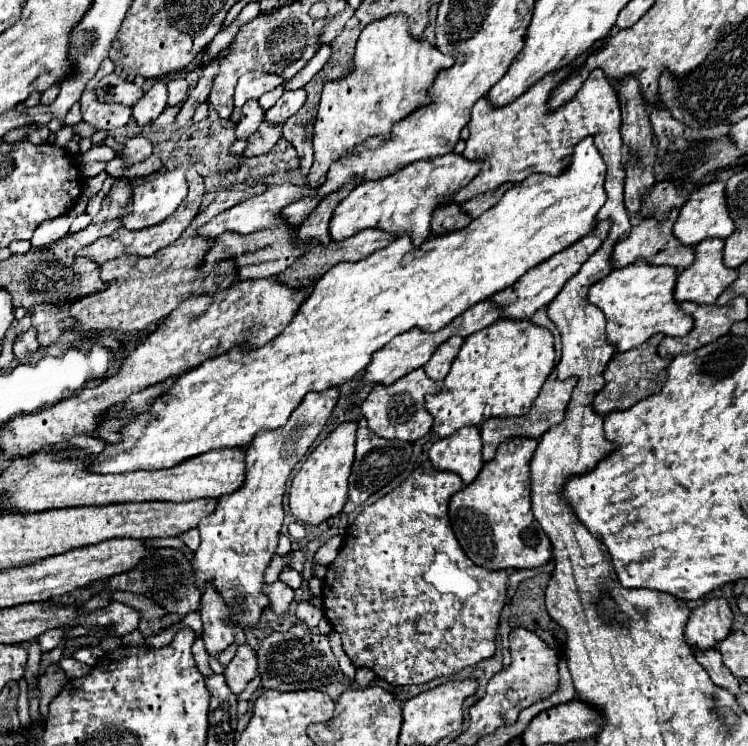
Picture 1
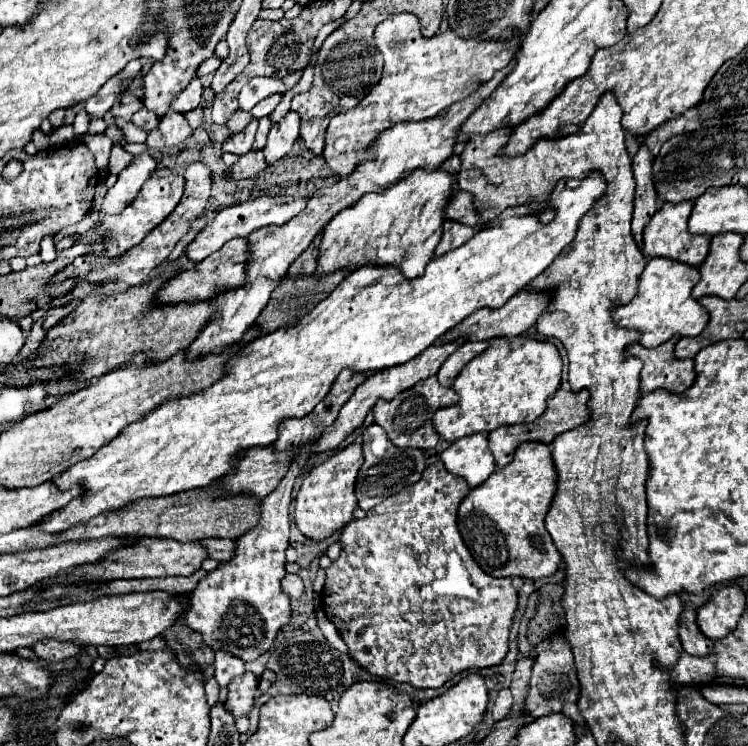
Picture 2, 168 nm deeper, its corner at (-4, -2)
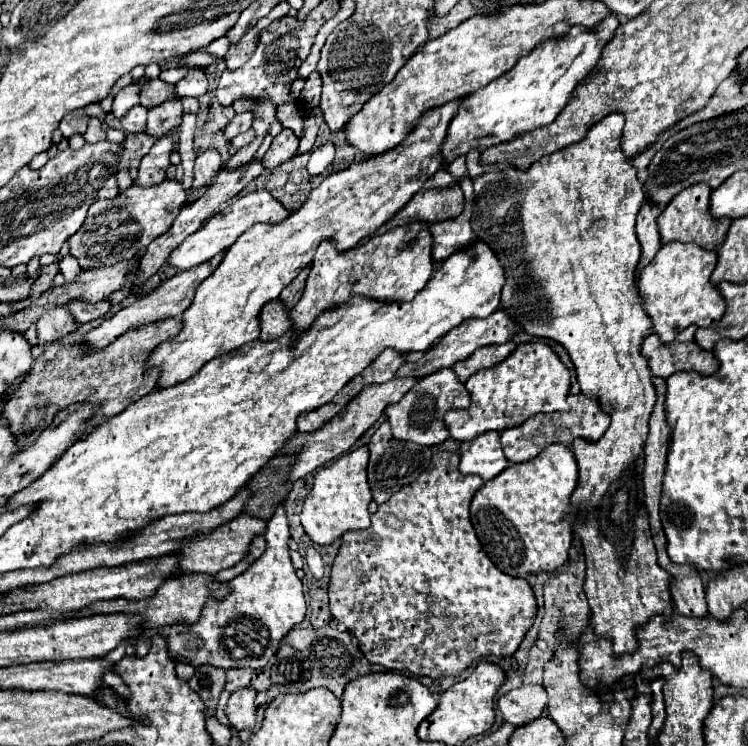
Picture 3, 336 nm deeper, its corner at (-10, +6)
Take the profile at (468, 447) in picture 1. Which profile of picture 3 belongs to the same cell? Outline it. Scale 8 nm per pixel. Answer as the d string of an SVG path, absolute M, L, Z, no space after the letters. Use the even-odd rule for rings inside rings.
M484 432L476 440L462 442L458 454L460 472L478 474L482 480L492 480L508 466L498 432Z

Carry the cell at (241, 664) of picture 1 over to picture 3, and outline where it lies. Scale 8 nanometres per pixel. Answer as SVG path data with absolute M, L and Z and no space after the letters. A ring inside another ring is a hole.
M252 686L232 692L228 706L226 706L226 716L228 716L230 726L234 726L236 730L254 726L254 722L256 722L254 698L256 698L256 690Z

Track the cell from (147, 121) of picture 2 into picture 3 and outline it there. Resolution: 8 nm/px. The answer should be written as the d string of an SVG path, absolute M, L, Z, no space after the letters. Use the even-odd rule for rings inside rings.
M134 106L124 118L122 118L122 126L126 132L142 132L146 130L146 112L148 108L144 106Z

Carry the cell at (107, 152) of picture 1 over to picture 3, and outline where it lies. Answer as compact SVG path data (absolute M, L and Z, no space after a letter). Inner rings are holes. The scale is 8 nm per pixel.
M90 118L88 120L88 128L86 128L86 142L100 142L100 140L106 140L106 130L108 130L108 124L100 118Z

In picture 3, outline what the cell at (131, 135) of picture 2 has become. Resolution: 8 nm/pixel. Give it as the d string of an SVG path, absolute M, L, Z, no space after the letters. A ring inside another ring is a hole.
M132 82L130 86L122 88L116 96L114 96L114 106L112 106L112 114L116 118L122 118L132 106L136 106L140 100L138 100L138 92L140 92L140 82Z

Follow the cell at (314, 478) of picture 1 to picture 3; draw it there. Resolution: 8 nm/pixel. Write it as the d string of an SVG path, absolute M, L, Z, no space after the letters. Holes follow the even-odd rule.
M360 446L348 454L342 454L330 466L324 466L314 476L314 486L304 500L300 520L312 542L324 546L332 544L346 530L360 530L370 526L368 504L372 500L370 486L366 480L366 464L368 464L368 448Z

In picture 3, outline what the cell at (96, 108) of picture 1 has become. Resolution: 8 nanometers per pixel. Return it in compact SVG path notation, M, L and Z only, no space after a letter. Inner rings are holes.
M160 78L146 80L146 82L142 84L142 90L140 90L140 104L146 106L146 108L152 108L152 106L164 102L172 92L174 92L174 90L172 90L172 84L162 82Z

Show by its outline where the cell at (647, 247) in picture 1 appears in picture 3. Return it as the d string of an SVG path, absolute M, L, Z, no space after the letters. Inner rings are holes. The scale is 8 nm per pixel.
M696 184L692 188L686 188L684 192L680 192L680 196L676 196L676 200L672 200L672 204L668 204L662 210L662 214L658 216L658 230L660 230L662 244L666 244L666 242L694 242L700 248L716 250L724 242L730 220L710 216L710 212L708 212L710 190L712 188L708 188L708 184Z

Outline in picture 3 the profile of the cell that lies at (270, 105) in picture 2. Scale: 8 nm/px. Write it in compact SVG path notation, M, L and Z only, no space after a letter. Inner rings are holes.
M242 112L242 114L236 114L234 120L226 126L224 134L228 140L232 140L236 134L240 132L248 132L252 128L252 122L254 122L254 114L252 112Z

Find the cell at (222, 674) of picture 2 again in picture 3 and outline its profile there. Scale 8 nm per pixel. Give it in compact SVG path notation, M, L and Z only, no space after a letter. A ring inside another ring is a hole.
M228 668L226 670L226 690L228 692L236 692L238 688L242 686L248 686L250 684L250 678L252 678L252 668Z

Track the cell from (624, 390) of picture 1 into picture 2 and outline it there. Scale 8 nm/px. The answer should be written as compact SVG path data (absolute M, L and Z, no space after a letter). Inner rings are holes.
M674 336L658 348L644 348L638 342L630 344L628 352L644 362L640 374L642 394L648 394L658 388L680 394L694 384L696 378L694 360L680 360L674 356L674 346L678 340L680 336Z

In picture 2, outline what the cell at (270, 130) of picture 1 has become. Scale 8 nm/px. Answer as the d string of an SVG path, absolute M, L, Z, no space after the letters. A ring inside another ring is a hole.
M248 152L246 156L240 156L236 164L228 168L228 176L232 180L244 180L244 178L254 178L260 174L260 170L266 168L266 162L262 160L260 152Z

